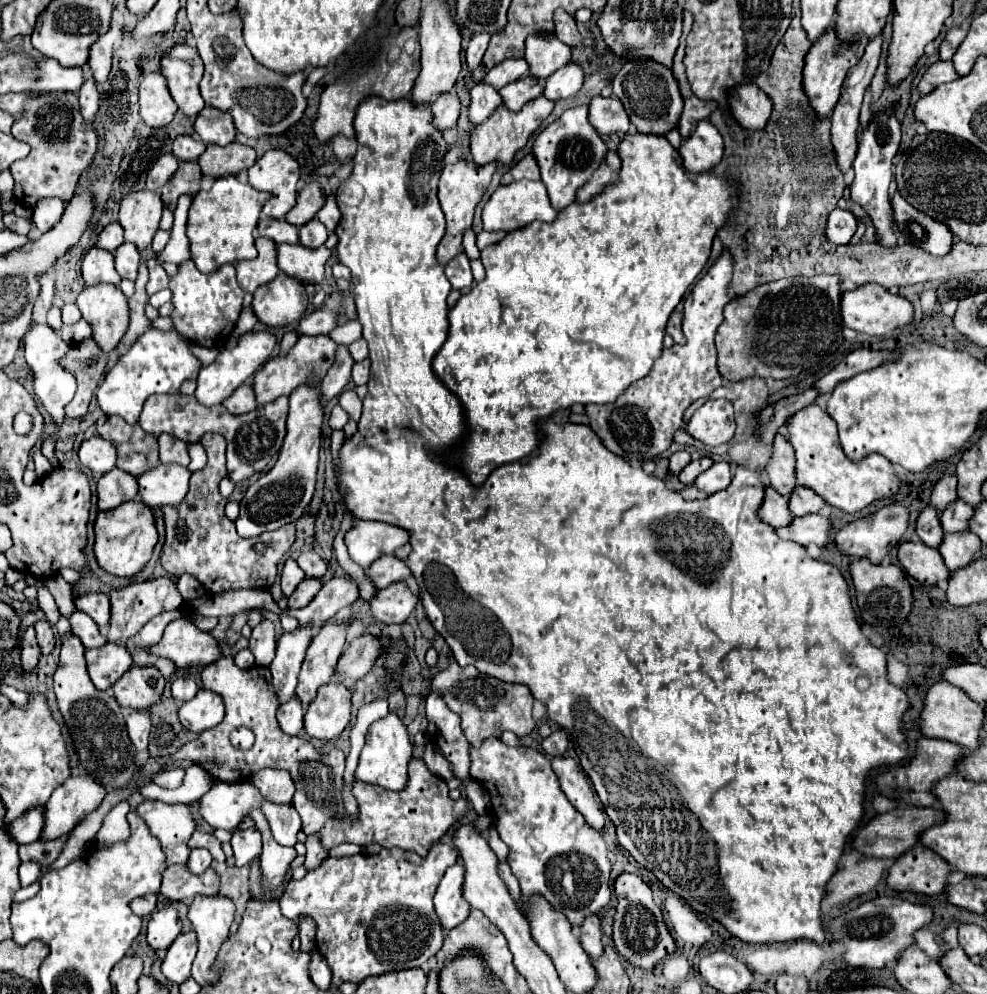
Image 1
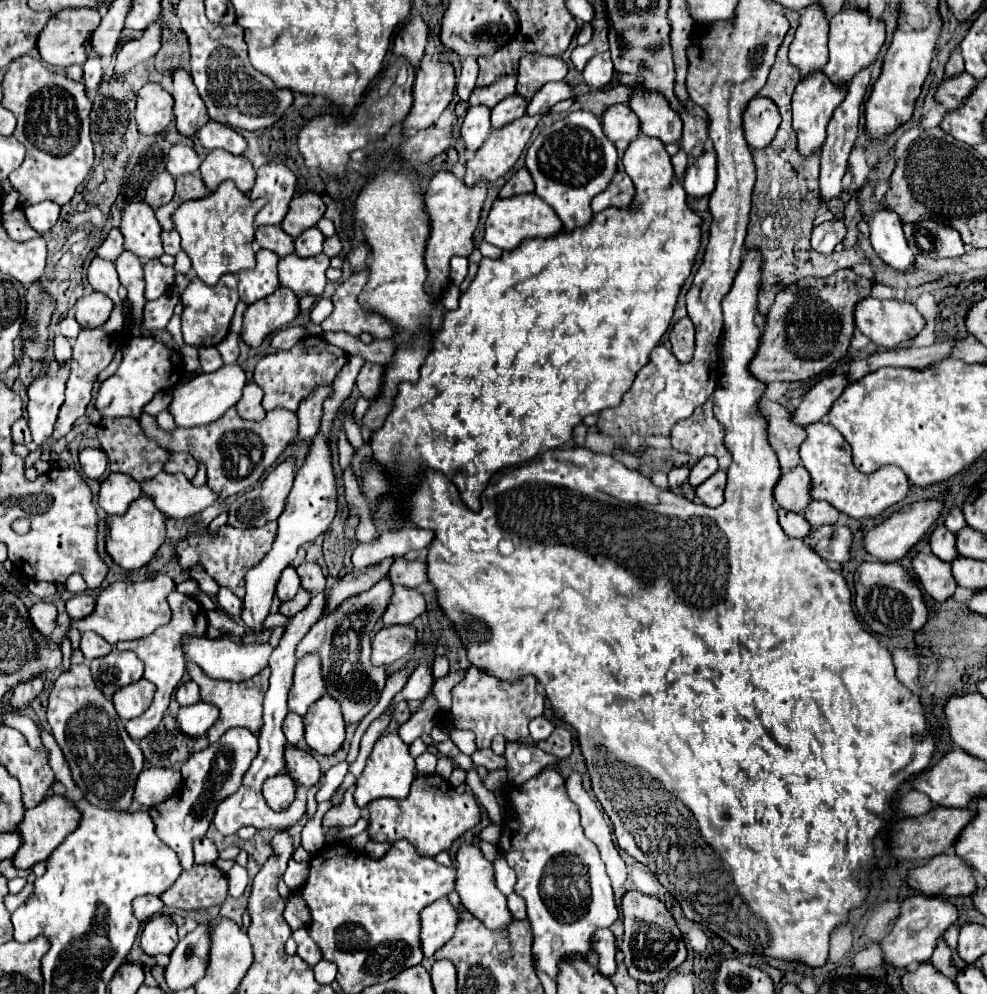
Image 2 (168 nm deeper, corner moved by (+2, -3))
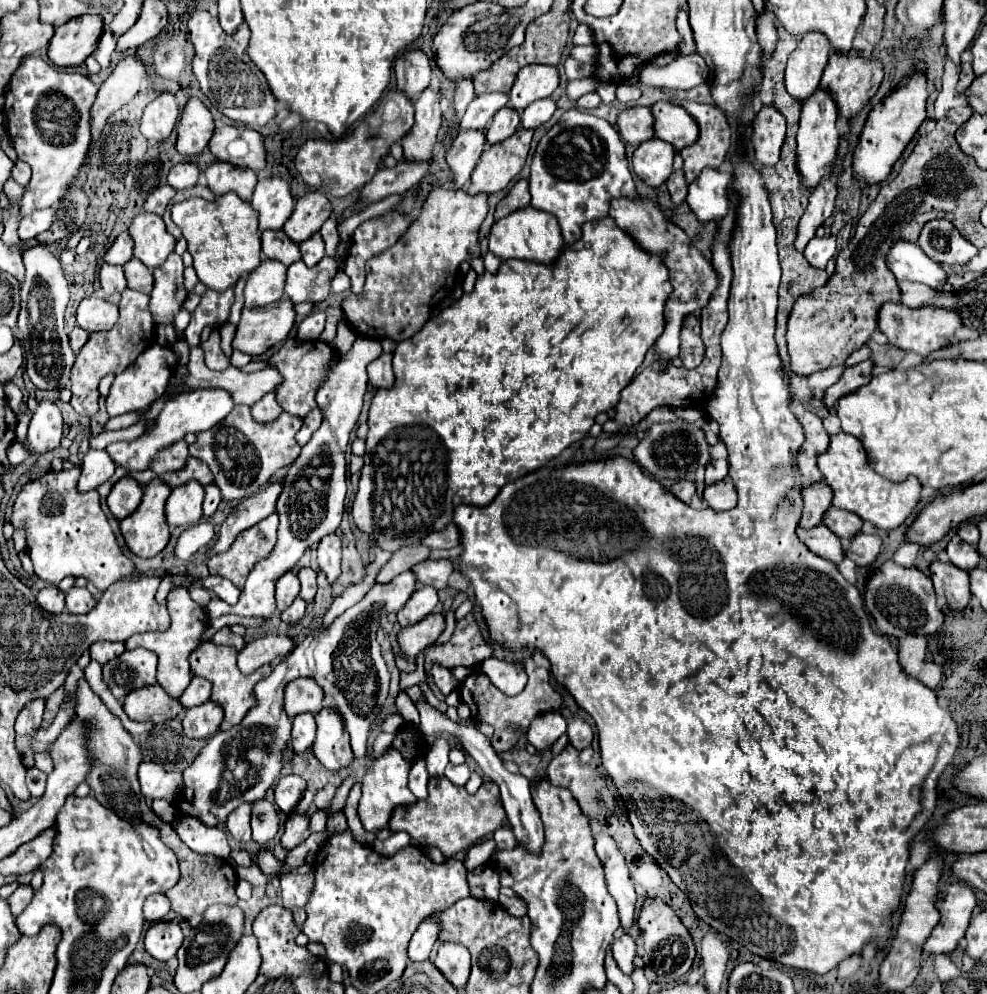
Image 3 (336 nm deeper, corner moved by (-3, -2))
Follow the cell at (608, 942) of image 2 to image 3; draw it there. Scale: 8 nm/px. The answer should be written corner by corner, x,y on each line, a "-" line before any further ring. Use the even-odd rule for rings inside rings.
619,933
615,937
615,941
611,943
611,951
613,951
613,959
617,961
617,967
625,975
631,975
631,971
633,971
633,959
637,955
633,939
627,933

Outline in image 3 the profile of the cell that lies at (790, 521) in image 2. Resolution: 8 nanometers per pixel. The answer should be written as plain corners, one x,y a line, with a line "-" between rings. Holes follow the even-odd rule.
817,525
817,527
811,527
811,529
797,527
797,537
811,551
815,551
817,555
825,555
833,563
839,563
843,559
841,539
837,535
833,535
825,525

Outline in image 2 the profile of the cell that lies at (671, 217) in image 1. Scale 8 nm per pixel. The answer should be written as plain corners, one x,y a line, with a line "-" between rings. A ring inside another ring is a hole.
640,134
636,140
630,142
622,164
626,168
626,174
632,178
636,186
636,204
634,210
614,210
606,208
604,212
594,214
594,218
574,232
560,232
552,238
528,238
524,240
516,250
504,252
500,260
480,260
480,268
476,278
472,280
470,288
460,296
460,306
456,310
444,312
442,326
432,334
432,350
426,354
426,360
420,368
420,378
416,384
412,382
400,382
398,392
392,400
392,410
388,412
382,428
372,432
370,448
372,448
372,460
378,464
384,472
384,476
390,482
390,490
386,496
380,498
380,502
374,508
374,520
384,522
388,528
400,528
406,524
406,506
410,494
416,490
420,478
424,478
428,472
442,472
452,484
456,484
460,498
468,508
480,510
480,494
488,486
488,480
494,472
506,468
506,466
518,466
534,460
538,454
560,448
562,444
570,442
574,438
574,426
582,424
582,420
588,414
600,412
604,408
618,406
622,396
630,390
638,370
648,362
648,356
652,348
660,342
664,332
670,326
670,318
674,314
676,298
680,294
680,288
684,280
690,276
694,256
700,248
700,218
688,208
686,204
686,192
680,182
676,182
672,162
668,152
664,150
664,144
656,138

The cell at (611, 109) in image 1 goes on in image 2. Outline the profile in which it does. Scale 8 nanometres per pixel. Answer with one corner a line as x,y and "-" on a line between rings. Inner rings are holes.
614,104
606,108
602,114
602,124
604,124
604,134
616,142
616,140
634,140
640,134
640,120
638,116
624,104

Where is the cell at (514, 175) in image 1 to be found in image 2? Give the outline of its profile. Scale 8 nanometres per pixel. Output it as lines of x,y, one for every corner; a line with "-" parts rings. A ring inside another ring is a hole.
526,168
518,170
500,190
500,198
510,198
510,196
520,196
520,194
530,194
534,190
532,186
532,176
528,174

